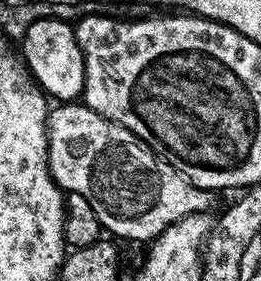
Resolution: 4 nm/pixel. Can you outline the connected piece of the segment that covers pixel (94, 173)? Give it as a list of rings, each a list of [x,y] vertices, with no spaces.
[[[57,103],[50,108],[47,127],[47,159],[49,174],[65,193],[78,193],[91,203],[102,230],[114,238],[126,237],[129,241],[152,242],[177,220],[192,213],[204,213],[210,207],[210,190],[195,187],[187,178],[158,157],[148,145],[137,138],[127,127],[91,111],[83,103]]]

